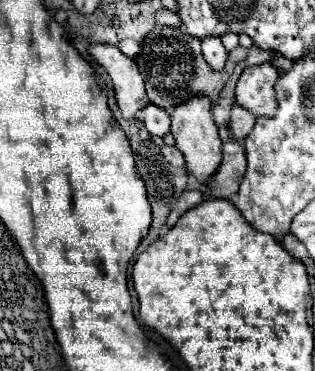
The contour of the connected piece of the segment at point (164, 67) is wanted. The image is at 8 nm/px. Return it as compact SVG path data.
M164 27L160 33L152 33L152 35L148 35L148 39L144 39L142 49L136 57L136 63L140 67L140 73L144 75L148 99L154 105L174 107L176 103L182 103L184 99L190 99L196 93L204 93L212 99L212 105L214 105L212 111L214 111L216 125L228 127L230 125L230 111L236 103L234 87L236 87L240 73L244 71L244 67L250 67L250 65L272 63L276 59L276 55L278 55L276 51L260 49L256 45L252 45L250 49L244 49L238 45L234 51L228 53L228 61L226 61L224 71L212 71L212 67L208 67L208 63L202 57L198 39L192 39L192 35L182 33L180 29Z

